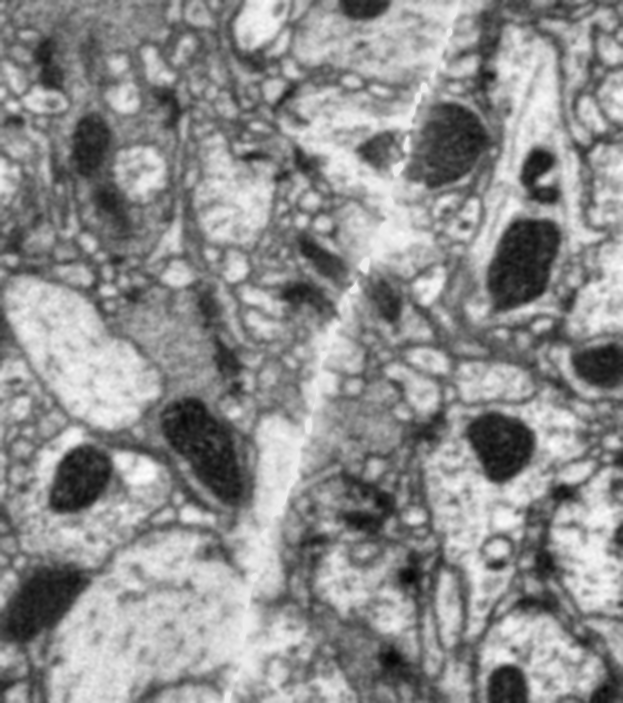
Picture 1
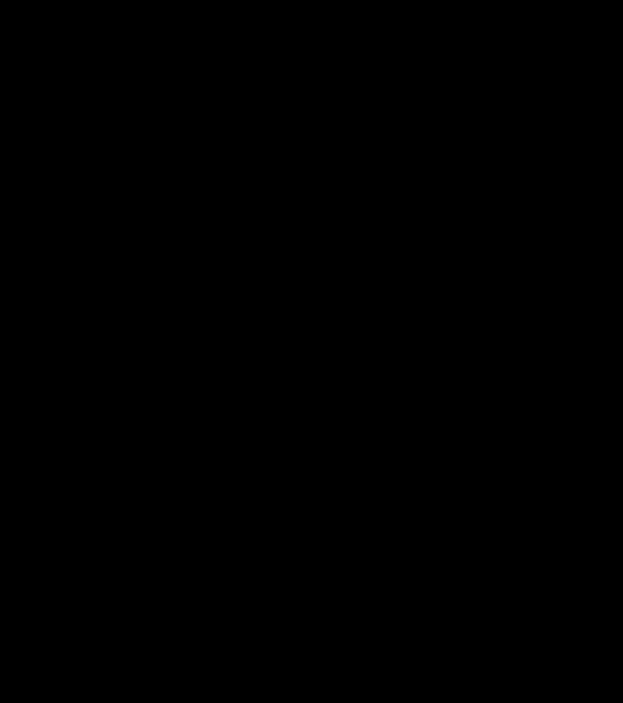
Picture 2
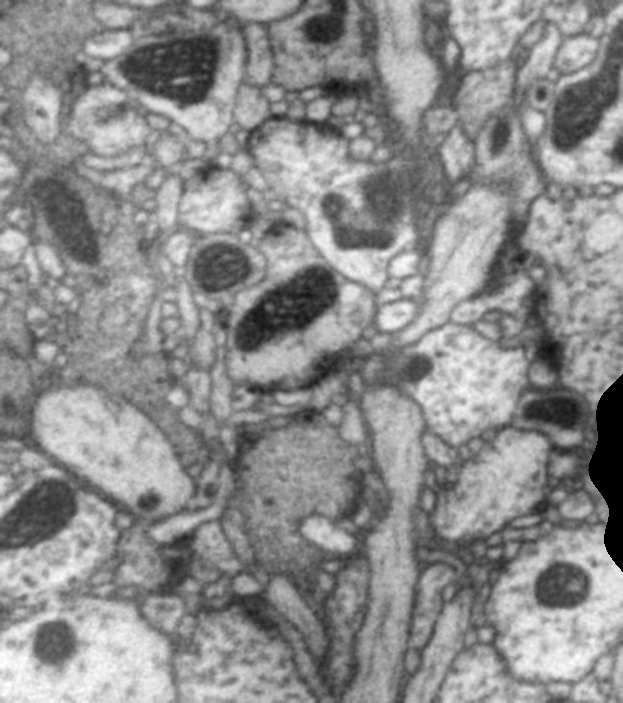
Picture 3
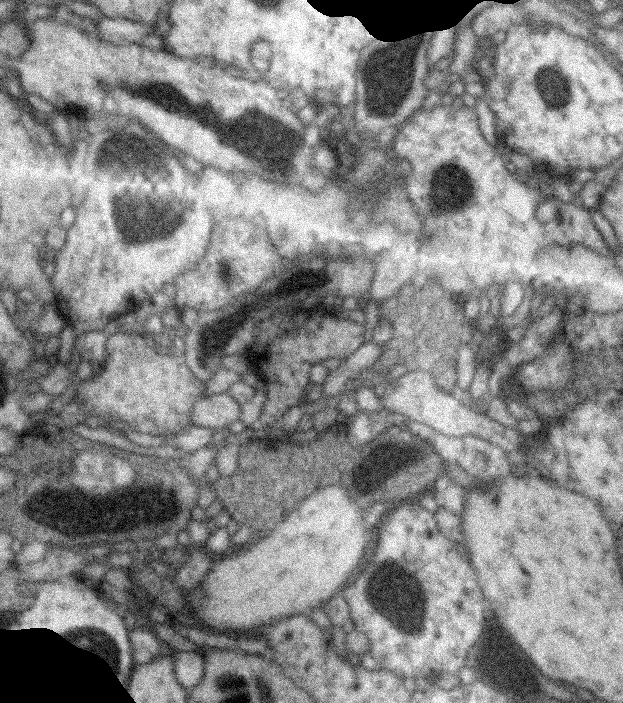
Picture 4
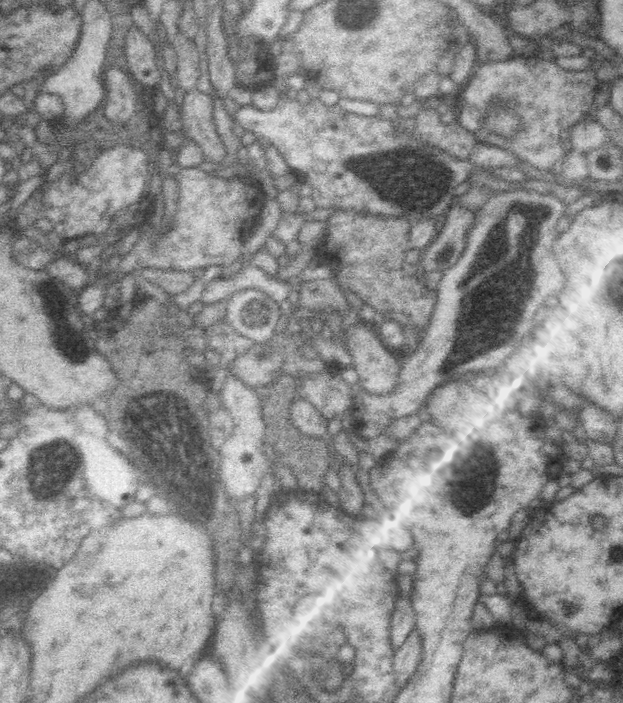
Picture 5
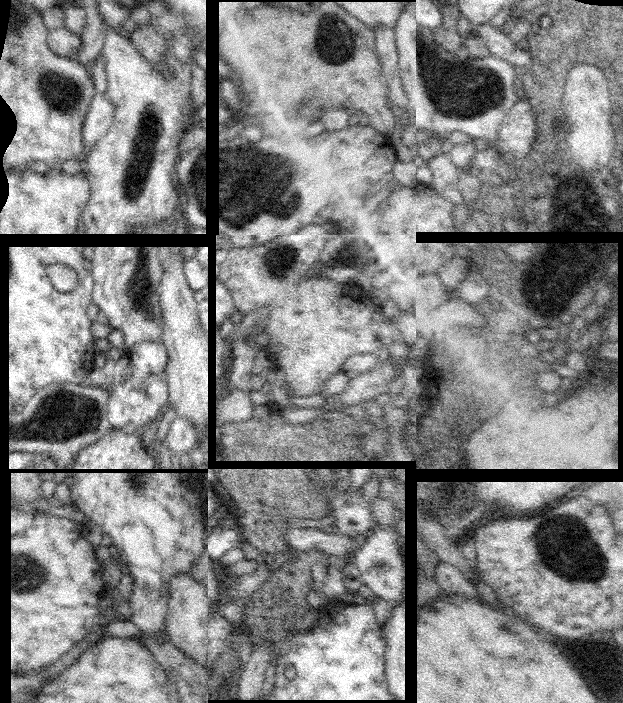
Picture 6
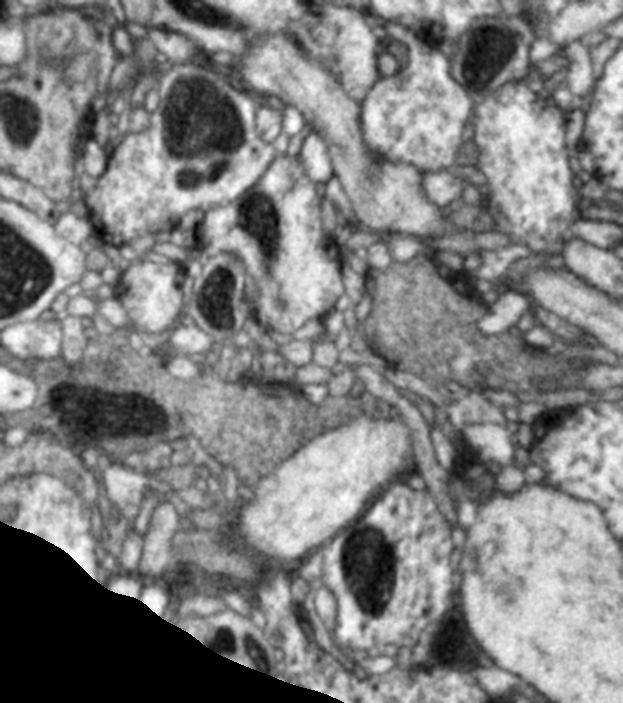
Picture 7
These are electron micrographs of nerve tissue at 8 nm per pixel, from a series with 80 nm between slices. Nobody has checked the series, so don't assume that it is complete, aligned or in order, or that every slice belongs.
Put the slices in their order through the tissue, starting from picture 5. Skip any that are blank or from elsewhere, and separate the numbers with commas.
5, 1, 4, 6, 7, 3

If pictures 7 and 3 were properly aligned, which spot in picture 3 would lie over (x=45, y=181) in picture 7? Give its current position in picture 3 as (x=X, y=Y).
(x=283, y=66)

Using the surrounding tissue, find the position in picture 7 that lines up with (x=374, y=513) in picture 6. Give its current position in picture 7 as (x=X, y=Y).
(x=433, y=406)

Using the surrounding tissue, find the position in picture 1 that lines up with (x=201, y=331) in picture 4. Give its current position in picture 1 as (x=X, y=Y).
(x=305, y=234)

